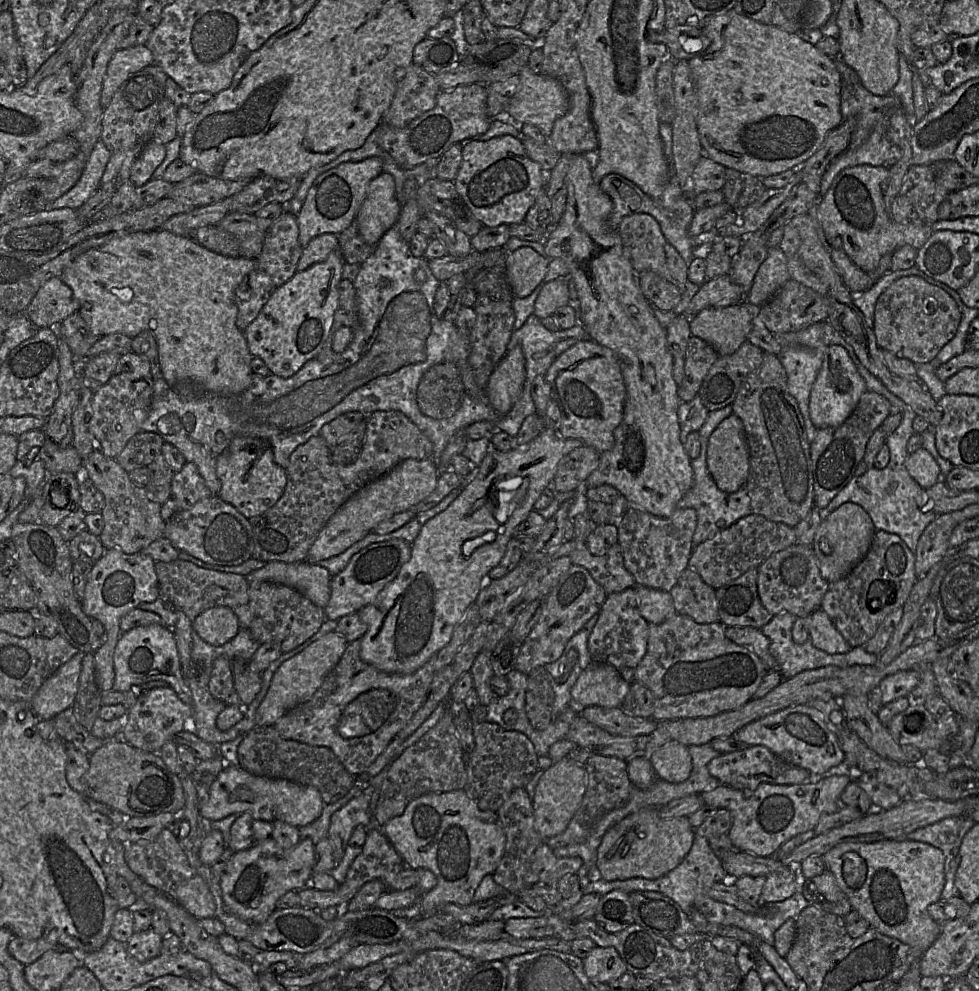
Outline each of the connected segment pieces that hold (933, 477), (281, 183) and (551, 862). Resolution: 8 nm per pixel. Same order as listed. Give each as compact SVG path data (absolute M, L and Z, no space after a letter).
M924 448L909 454L905 467L911 478L922 488L928 489L941 479L941 470L934 457Z
M259 176L255 179L250 180L250 182L238 193L222 200L222 202L224 203L225 207L227 208L227 210L230 212L239 212L239 213L253 213L255 214L257 211L259 211L260 209L262 209L264 206L266 206L267 204L271 203L271 202L278 202L280 204L285 205L285 210L286 210L286 204L295 196L298 188L300 187L301 184L301 178L302 177L292 177L292 178L285 178L285 179L280 179L280 178L274 178L274 177L270 177L270 176Z
M542 843L534 852L530 870L525 876L525 884L532 885L543 880L560 880L566 874L577 873L583 860L579 856L557 857L553 849Z

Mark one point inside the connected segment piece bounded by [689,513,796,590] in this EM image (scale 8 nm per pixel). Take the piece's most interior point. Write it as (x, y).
(746, 544)

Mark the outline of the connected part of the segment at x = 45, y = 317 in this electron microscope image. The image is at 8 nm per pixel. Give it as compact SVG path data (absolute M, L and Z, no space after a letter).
M59 277L47 280L24 311L27 319L38 329L56 326L75 312L79 303L73 292Z

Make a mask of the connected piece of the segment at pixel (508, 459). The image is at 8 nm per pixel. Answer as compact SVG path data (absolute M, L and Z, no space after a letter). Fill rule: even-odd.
M545 428L529 443L515 446L510 451L499 452L491 448L473 475L467 479L461 493L445 510L422 526L411 543L410 559L401 566L398 575L379 592L372 603L358 612L360 620L367 626L367 631L361 638L361 660L382 672L405 675L418 670L445 647L457 624L475 604L478 594L488 580L488 573L504 557L515 528L527 519L543 490L554 480L560 460L583 445L580 439L562 438L557 431ZM488 531L494 531L496 539L477 547L471 555L464 556L464 542Z

